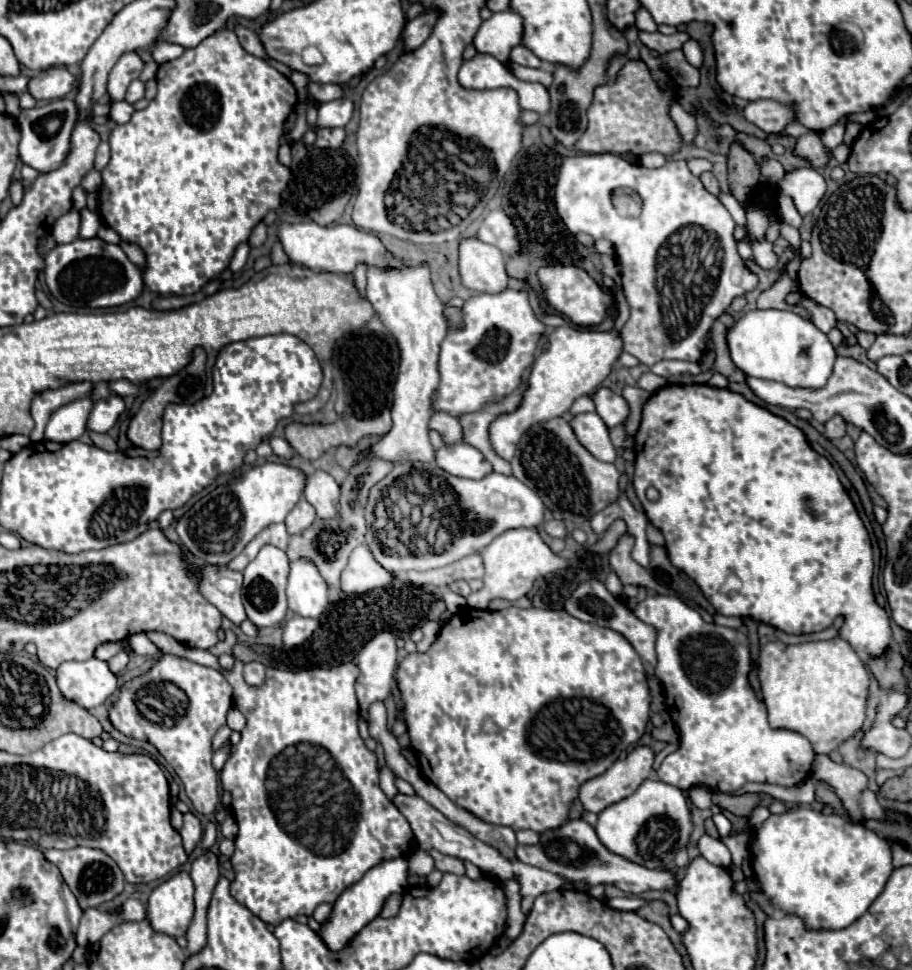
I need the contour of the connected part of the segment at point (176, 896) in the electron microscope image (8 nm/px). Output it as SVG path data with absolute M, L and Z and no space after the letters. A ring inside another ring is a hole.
M186 871L160 883L148 899L146 919L158 933L184 937L194 915L194 885Z

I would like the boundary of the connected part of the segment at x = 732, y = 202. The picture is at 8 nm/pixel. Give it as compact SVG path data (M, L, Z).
M722 193L720 197L718 197L720 201L722 201L722 205L730 211L730 215L732 215L732 219L736 221L736 225L742 225L742 223L746 223L746 213L744 213L744 209L742 209L742 205L732 197L732 195L726 195L726 193Z

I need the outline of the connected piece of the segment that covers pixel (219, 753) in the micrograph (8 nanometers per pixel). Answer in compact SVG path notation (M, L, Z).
M227 742L220 749L218 749L212 758L212 765L216 771L220 772L227 761L227 759L231 756L232 753L232 745Z

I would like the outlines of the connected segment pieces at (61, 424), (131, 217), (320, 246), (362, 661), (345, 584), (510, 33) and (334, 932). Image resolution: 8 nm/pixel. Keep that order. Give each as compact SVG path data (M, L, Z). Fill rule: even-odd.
M86 395L82 399L58 407L58 411L50 415L44 439L56 443L68 443L78 439L86 431L86 419L90 409L92 409L92 395Z
M232 29L216 31L214 35L206 37L198 47L186 49L182 53L182 57L160 65L158 73L156 73L156 81L158 81L158 93L148 103L148 107L142 109L142 111L134 111L134 115L128 123L116 125L110 133L112 157L110 157L110 163L102 169L104 185L100 189L100 219L102 219L104 225L112 227L122 239L138 243L144 249L144 253L146 253L146 271L142 271L142 273L144 273L146 287L150 291L156 291L156 293L162 293L162 295L168 295L168 293L192 295L204 283L218 277L228 267L230 257L234 255L236 247L240 243L248 241L252 229L264 219L264 215L268 211L276 211L280 207L282 191L286 189L286 185L290 181L290 169L278 161L278 147L280 147L280 137L282 137L282 131L284 131L284 123L286 123L288 115L294 111L294 107L298 103L298 91L294 89L294 85L288 77L278 73L274 67L270 67L262 59L258 59L258 57L250 55L248 51L244 51Z
M318 223L280 225L278 237L292 263L304 265L314 271L352 275L360 263L364 263L366 267L404 267L404 261L394 257L374 233L362 231L356 225L340 225L340 223L326 225L326 227L322 227Z
M390 631L378 633L358 653L360 675L356 679L356 695L361 711L375 701L388 697L396 673L396 643Z
M358 545L352 551L348 565L344 567L344 571L340 575L340 587L348 595L350 593L352 595L368 593L376 587L388 585L390 581L392 581L392 575L374 561L374 557L366 545Z
M514 11L494 13L484 21L474 35L474 47L478 53L494 55L500 63L508 63L512 47L522 41L522 17Z
M398 857L398 859L384 861L376 867L372 867L356 885L348 887L336 899L330 919L326 919L326 923L322 923L322 927L318 931L318 937L326 943L326 947L330 951L340 951L342 947L346 947L350 943L350 939L354 939L354 935L358 935L358 931L362 931L362 927L366 927L366 923L370 923L380 913L380 909L390 893L404 893L408 887L406 871L408 871L406 857Z

